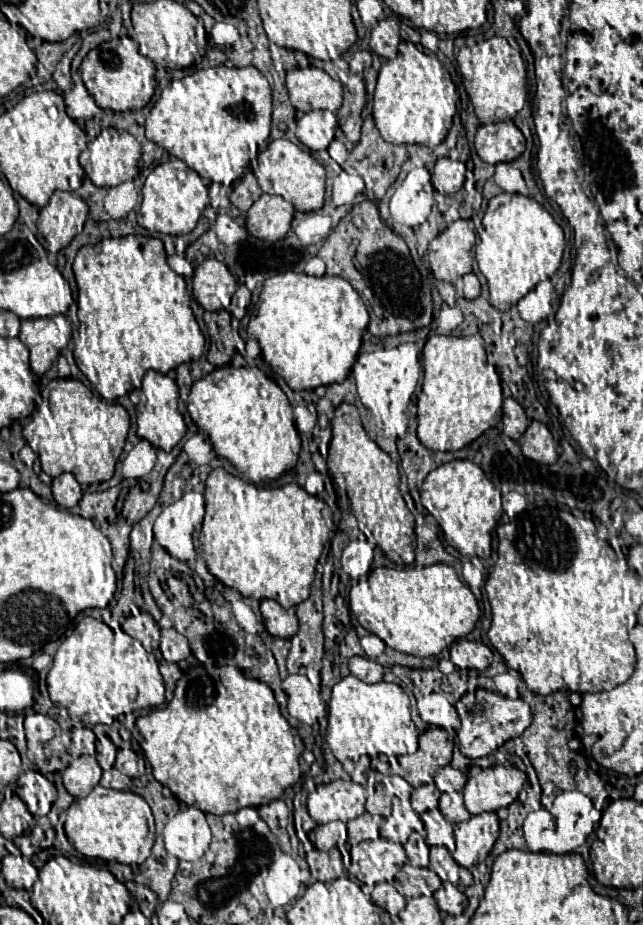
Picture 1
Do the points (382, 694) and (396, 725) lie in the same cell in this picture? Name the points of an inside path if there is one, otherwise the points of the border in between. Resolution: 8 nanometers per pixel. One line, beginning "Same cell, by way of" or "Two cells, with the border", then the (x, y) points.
Same cell, by way of (397, 714)

